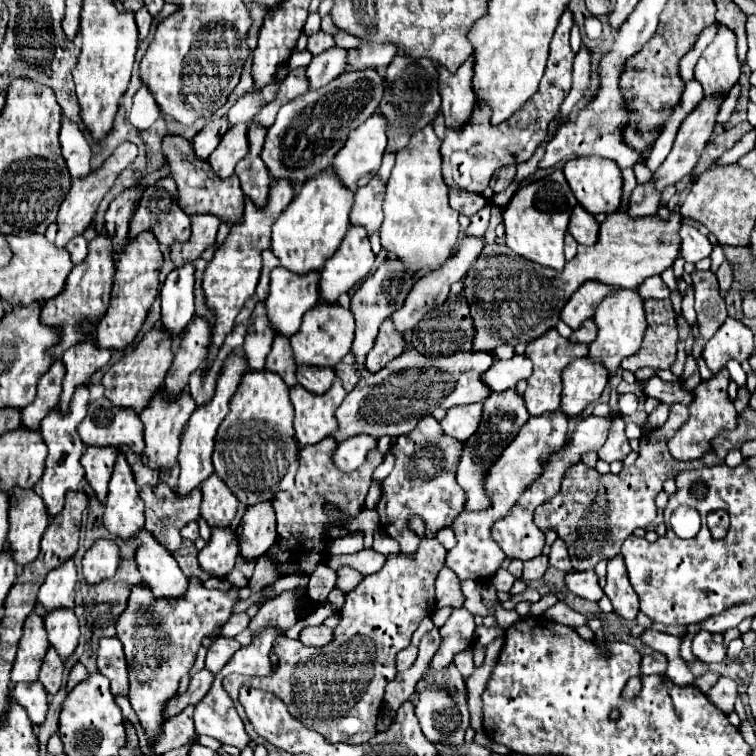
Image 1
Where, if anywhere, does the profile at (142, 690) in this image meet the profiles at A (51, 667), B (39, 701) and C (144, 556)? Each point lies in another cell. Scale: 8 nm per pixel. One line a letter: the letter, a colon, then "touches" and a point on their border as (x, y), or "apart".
A: apart
B: apart
C: touches (167, 598)

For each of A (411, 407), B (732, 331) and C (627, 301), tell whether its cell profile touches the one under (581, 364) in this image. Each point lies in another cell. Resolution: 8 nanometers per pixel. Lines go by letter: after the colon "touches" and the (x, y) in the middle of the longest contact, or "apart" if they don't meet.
A: apart
B: apart
C: touches (599, 363)

